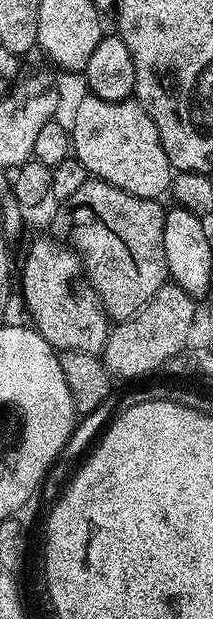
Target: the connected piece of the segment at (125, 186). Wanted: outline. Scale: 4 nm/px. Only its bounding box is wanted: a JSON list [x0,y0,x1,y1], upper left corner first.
[71,94,175,200]

